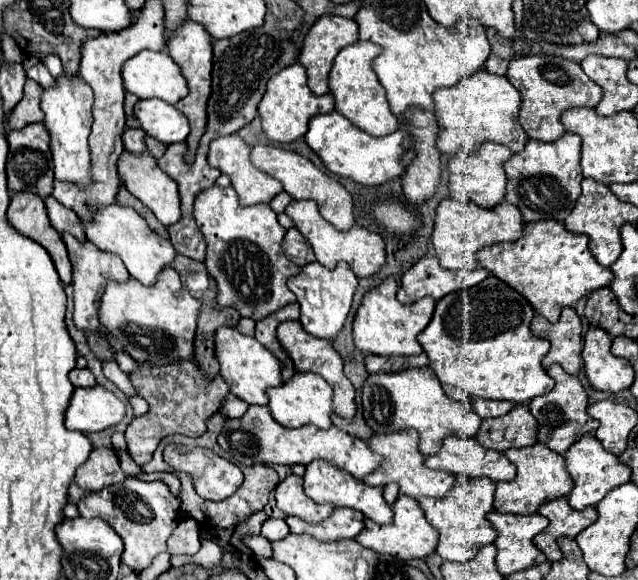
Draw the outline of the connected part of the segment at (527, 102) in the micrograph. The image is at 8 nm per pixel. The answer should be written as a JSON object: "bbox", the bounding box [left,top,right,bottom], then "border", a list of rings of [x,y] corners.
{"bbox":[506,54,602,142],"border":[[[528,54],[516,56],[510,60],[506,78],[518,88],[520,92],[520,124],[530,138],[542,142],[558,140],[566,128],[560,122],[560,114],[574,106],[588,106],[594,108],[602,100],[602,88],[594,84],[580,68],[578,62],[564,60],[558,56],[544,56],[544,54]]]}

